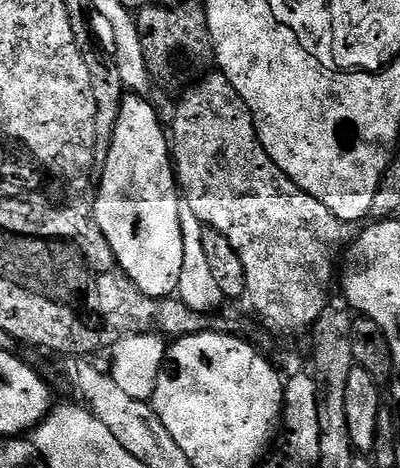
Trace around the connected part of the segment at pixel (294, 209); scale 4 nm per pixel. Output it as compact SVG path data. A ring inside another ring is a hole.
M209 74L197 80L176 100L174 122L170 126L170 151L172 167L176 169L176 183L182 193L183 203L188 204L190 210L194 210L194 218L198 218L198 222L202 222L205 228L213 228L218 234L222 234L222 238L226 238L226 242L230 242L230 246L234 248L234 254L238 254L238 258L242 260L242 270L246 272L246 300L252 303L253 310L266 323L273 324L276 328L311 329L318 318L318 314L322 314L322 310L328 304L330 293L333 291L333 289L331 290L332 280L334 284L334 273L337 271L338 257L342 252L342 244L340 248L342 222L334 214L330 214L330 210L326 210L326 206L322 206L322 202L318 202L318 198L314 198L301 190L276 165L270 158L270 154L266 154L266 150L260 145L260 139L256 137L256 124L252 120L246 102L223 74Z

